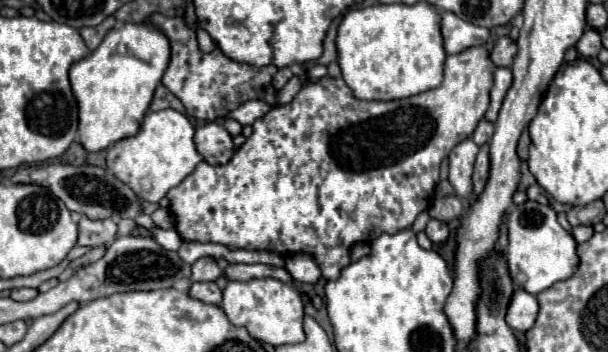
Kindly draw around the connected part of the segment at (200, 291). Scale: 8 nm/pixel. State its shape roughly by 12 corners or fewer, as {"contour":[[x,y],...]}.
{"contour":[[212,281],[192,283],[194,299],[220,305],[222,291]]}

